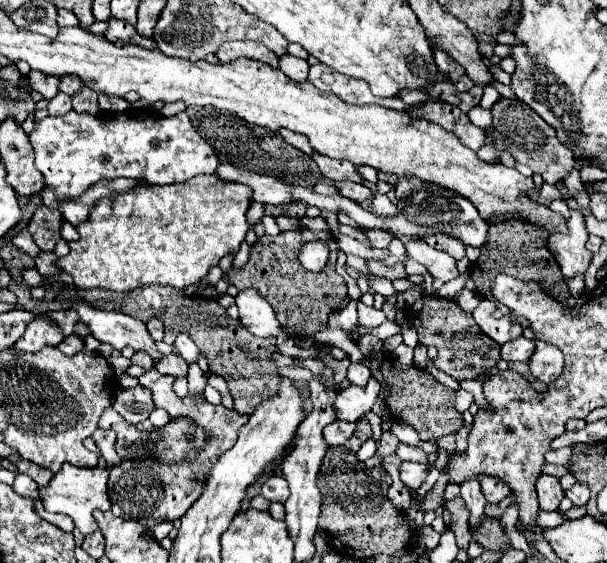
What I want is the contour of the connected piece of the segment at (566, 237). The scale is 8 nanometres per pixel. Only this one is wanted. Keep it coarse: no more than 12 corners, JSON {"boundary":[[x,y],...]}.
{"boundary":[[571,210],[571,232],[551,232],[547,242],[563,276],[585,272],[591,252],[581,210]]}

